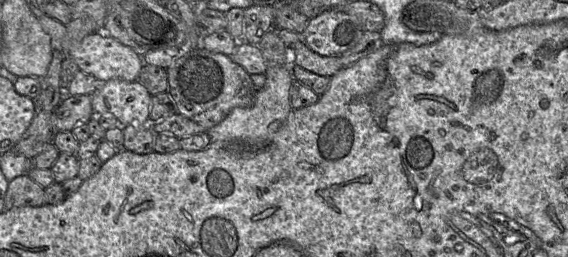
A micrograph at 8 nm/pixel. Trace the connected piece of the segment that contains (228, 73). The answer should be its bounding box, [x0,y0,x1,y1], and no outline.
[167,47,257,130]

